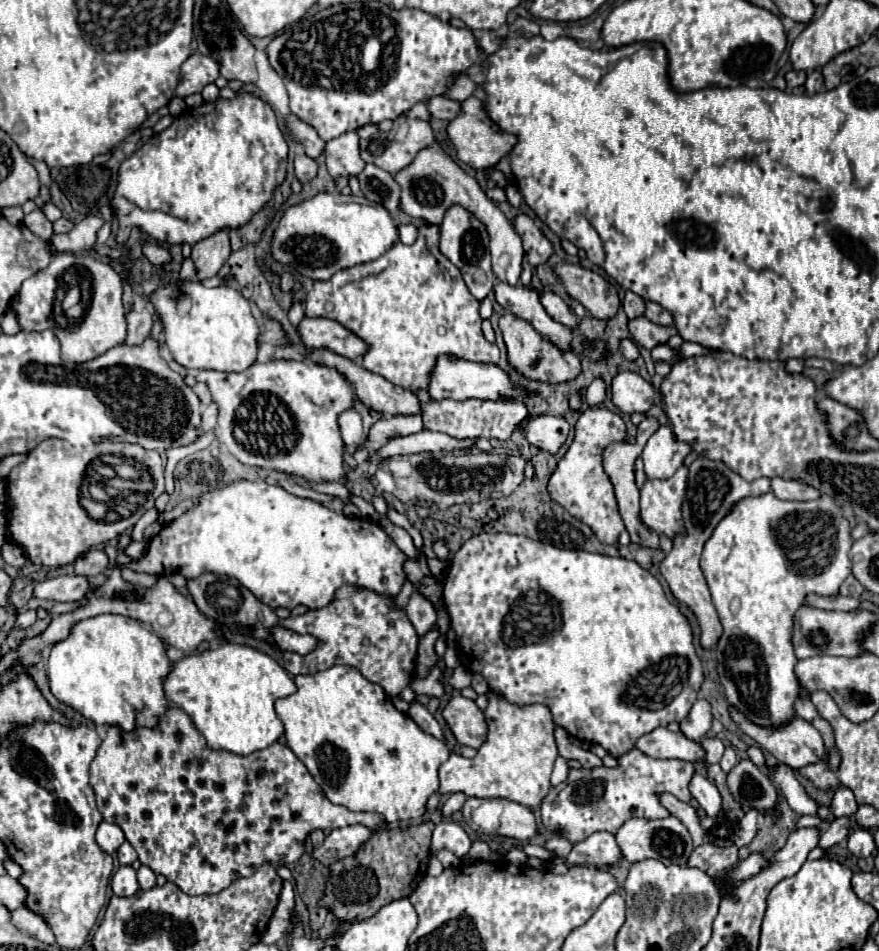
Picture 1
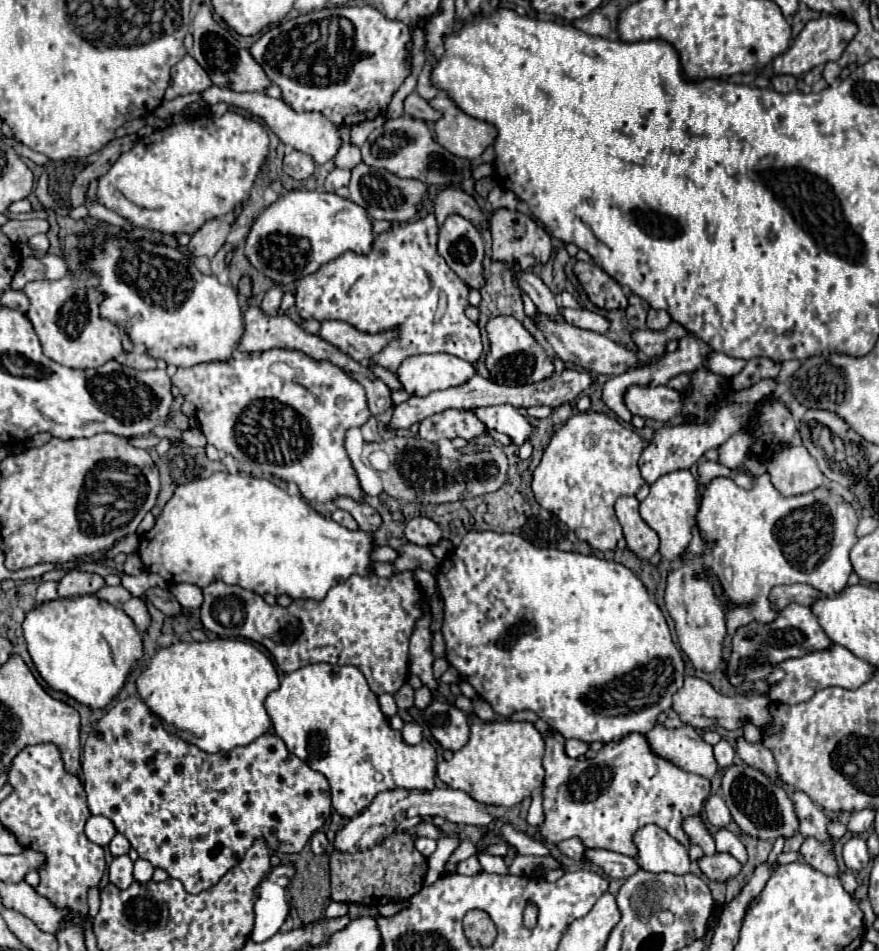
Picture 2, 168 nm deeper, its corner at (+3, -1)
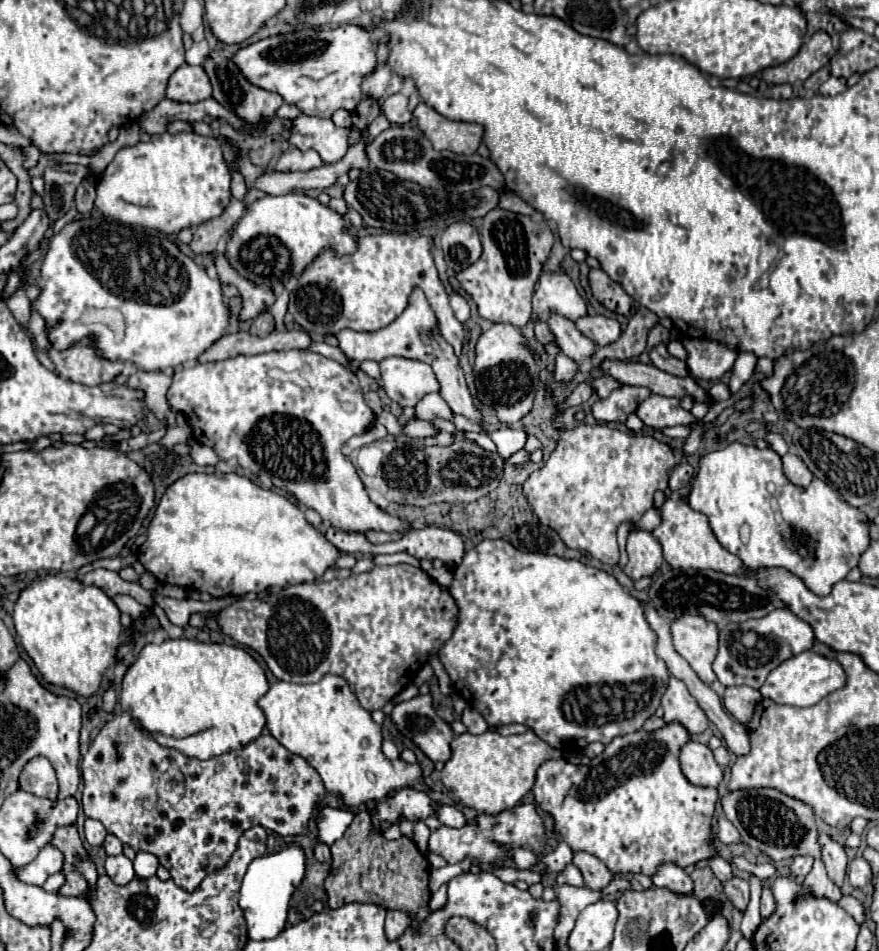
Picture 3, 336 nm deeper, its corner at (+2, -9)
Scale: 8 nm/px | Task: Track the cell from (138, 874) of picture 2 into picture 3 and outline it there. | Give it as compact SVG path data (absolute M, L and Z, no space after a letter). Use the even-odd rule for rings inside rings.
M137 852L135 860L135 874L139 878L149 878L149 876L155 876L155 870L159 866L159 860L155 854L149 854L149 852Z

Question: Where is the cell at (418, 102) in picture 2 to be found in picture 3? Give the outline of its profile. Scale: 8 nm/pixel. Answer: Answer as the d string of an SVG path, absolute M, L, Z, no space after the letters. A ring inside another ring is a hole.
M399 92L385 98L385 102L381 104L381 114L393 124L405 124L413 118L413 114L407 110L407 96Z

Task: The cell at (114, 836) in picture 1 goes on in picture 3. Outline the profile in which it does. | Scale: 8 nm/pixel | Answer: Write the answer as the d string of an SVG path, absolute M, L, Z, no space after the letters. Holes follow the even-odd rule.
M91 818L85 820L85 840L91 846L101 846L105 836L107 836L107 830L99 820L91 820Z

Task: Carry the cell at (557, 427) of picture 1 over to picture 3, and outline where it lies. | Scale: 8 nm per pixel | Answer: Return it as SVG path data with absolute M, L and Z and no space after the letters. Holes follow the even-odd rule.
M413 288L409 296L407 308L391 322L389 326L375 330L375 332L357 332L357 330L341 330L337 334L339 348L345 352L345 356L353 362L363 362L363 360L375 360L381 362L383 358L389 356L401 356L401 358L413 358L429 364L439 380L439 394L443 394L443 400L449 404L449 408L457 414L463 414L467 420L479 424L481 414L475 410L475 404L471 400L471 394L467 390L463 370L459 366L459 358L455 356L453 348L443 340L437 328L437 318L423 294L421 288Z

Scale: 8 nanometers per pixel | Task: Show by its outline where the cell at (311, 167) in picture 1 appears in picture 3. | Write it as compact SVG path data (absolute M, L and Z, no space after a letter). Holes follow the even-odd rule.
M289 148L285 150L279 160L277 160L277 168L279 172L297 172L297 170L311 170L311 168L319 168L323 164L323 160L319 158L319 154L315 150L299 150L299 148Z

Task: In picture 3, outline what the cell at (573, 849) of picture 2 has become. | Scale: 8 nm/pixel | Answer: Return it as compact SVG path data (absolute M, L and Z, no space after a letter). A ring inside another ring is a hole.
M575 852L573 864L583 872L585 884L587 884L587 888L591 888L591 890L605 888L605 886L611 882L611 878L613 878L611 870L607 870L607 866L605 866L603 862L599 862L599 858L595 858L593 854Z

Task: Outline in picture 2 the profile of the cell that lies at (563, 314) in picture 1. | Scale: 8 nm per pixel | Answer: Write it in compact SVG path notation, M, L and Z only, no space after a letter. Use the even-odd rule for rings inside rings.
M560 308L560 316L564 318L564 322L584 328L584 330L592 330L598 334L604 334L608 330L608 320L596 312L590 310L572 310L572 308Z

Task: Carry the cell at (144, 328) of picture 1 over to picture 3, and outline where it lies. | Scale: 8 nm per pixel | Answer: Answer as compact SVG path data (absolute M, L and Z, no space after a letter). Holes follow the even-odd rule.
M137 370L135 374L131 374L127 386L133 388L133 390L143 390L145 408L151 410L161 424L167 424L167 426L173 424L175 412L169 408L169 404L165 400L165 394L167 394L167 390L171 386L171 378L169 376L165 376L163 372Z

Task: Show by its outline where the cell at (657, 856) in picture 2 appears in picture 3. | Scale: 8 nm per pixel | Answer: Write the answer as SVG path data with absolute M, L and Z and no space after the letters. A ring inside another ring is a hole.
M663 864L659 870L651 876L657 888L667 888L673 894L691 894L693 892L693 880L683 872L683 868L675 864Z

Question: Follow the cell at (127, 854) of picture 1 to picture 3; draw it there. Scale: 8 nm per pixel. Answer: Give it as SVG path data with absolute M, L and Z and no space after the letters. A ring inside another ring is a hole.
M107 834L105 842L103 842L103 848L105 848L107 854L113 854L113 856L123 852L123 844L121 844L121 840L119 840L117 836L113 836L113 834Z

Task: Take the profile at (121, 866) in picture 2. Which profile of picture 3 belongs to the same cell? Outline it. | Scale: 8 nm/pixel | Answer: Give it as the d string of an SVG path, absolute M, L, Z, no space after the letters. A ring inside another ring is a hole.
M117 854L117 856L107 856L105 860L105 870L107 876L115 882L115 884L127 884L133 876L133 862L125 856L125 854Z

